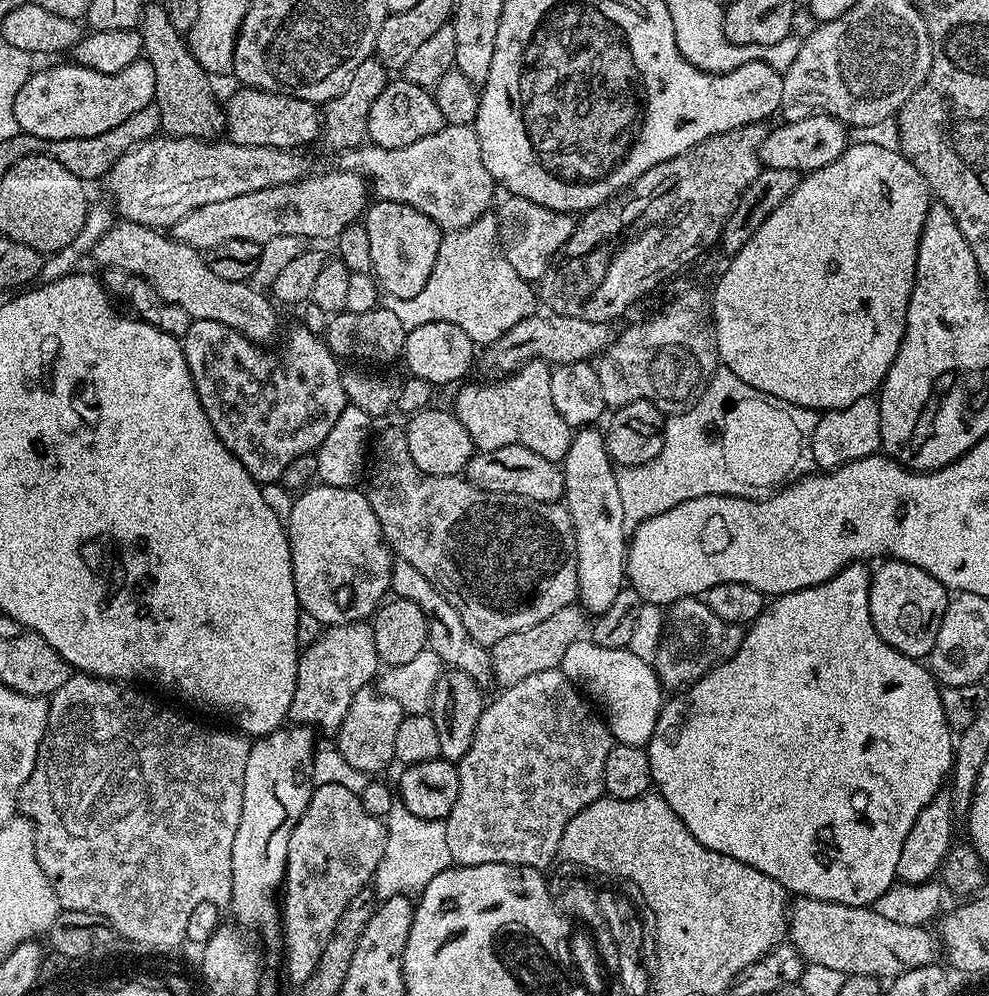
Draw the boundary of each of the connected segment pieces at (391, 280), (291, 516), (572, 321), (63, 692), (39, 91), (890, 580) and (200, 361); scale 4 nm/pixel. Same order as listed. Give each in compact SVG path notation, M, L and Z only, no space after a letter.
M389 200L369 203L362 223L370 238L371 273L377 284L387 295L394 298L414 298L414 294L419 294L422 286L426 286L430 270L434 270L442 229L433 220L426 218L426 214Z
M323 482L317 485L317 488L306 489L293 502L292 509L288 512L288 520L286 516L296 597L301 609L314 614L314 618L318 618L322 626L353 624L359 620L367 621L389 595L390 574L394 563L393 553L388 547L388 541L382 534L382 526L363 491L356 488L330 486Z
M533 314L527 316L522 322L518 322L518 326L512 326L510 330L506 330L506 334L502 334L502 338L498 338L494 343L487 345L483 349L484 352L478 356L478 372L480 368L481 377L499 378L501 376L510 376L513 372L518 371L526 362L531 360L544 360L550 366L557 364L565 364L566 362L582 362L583 360L591 361L593 358L599 357L601 352L616 341L618 328L612 322L590 322L582 318L570 318L569 316L557 316L555 314Z
M74 674L66 681L61 688L52 693L48 706L48 728L44 731L44 737L38 750L38 758L34 762L34 770L30 774L28 781L20 787L18 797L18 808L27 819L32 822L32 829L36 832L36 861L42 866L42 874L50 882L50 886L56 895L56 901L60 903L61 909L65 912L70 910L82 910L83 912L93 912L108 920L109 926L116 932L117 937L129 940L132 944L137 944L140 948L152 954L172 954L179 944L185 943L186 921L190 918L193 910L201 902L210 902L228 906L232 903L232 847L234 846L234 833L238 831L238 818L242 818L242 790L244 789L244 775L246 774L246 758L250 747L249 737L235 731L219 732L216 728L207 728L204 724L199 724L196 720L187 720L184 716L179 716L172 708L163 708L160 704L155 704L148 696L143 696L140 692L135 692L135 687L121 686L115 680L98 680L95 676L87 674Z
M143 58L135 60L126 70L118 74L98 74L98 70L84 68L75 62L56 64L53 68L33 71L27 82L18 90L18 98L14 98L14 118L16 127L27 136L37 136L43 140L61 140L62 138L94 138L94 134L106 134L106 130L114 130L130 114L138 114L142 106L153 103L154 66Z
M888 558L877 563L875 567L870 572L870 618L874 622L874 630L878 630L881 638L890 646L894 646L894 650L913 658L928 658L935 646L943 615L946 614L950 599L949 589L938 583L930 574L926 574L926 570L901 560Z
M193 320L182 343L194 390L202 402L202 410L206 410L206 418L210 418L210 426L214 426L214 434L218 434L226 450L242 462L250 478L261 486L274 483L299 456L311 457L326 442L326 434L330 434L334 422L338 422L342 410L349 405L342 386L341 361L309 328L297 326L281 348L267 352L267 347L247 340L230 326L222 326L222 322Z

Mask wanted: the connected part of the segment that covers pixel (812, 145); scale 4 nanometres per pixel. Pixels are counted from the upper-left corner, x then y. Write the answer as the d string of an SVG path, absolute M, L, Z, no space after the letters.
M826 114L798 118L780 122L773 132L772 129L765 131L764 141L760 147L760 162L764 168L794 170L807 174L814 170L822 170L822 166L830 166L834 158L838 158L847 150L849 143L849 129L838 118Z

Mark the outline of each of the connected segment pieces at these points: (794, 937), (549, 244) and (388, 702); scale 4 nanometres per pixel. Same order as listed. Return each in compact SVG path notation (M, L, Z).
M809 896L790 904L790 942L810 964L821 964L845 976L866 974L877 978L895 978L901 972L933 963L938 956L938 940L924 926L910 926L882 918L875 907L859 908L838 902L815 900Z
M505 195L505 200L501 202L500 208L498 204L498 219L500 222L500 234L502 237L502 251L504 257L510 262L510 266L514 266L514 270L518 270L518 274L526 281L539 282L544 276L544 272L552 265L553 260L560 254L564 243L570 238L572 233L572 222L569 217L561 216L553 213L533 212L530 211L530 205L526 198L521 196Z
M371 687L358 690L358 694L354 694L354 702L350 702L350 710L346 710L346 718L342 718L339 732L335 733L334 747L342 754L342 758L346 758L346 762L350 762L350 766L354 766L354 770L380 774L383 768L390 767L396 760L394 738L405 715L402 706L398 706L394 698Z

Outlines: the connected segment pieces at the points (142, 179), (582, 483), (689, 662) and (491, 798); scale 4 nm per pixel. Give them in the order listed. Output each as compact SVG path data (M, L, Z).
M157 134L126 150L126 154L114 162L106 177L115 211L135 224L168 230L200 206L223 202L266 187L286 186L305 175L304 164L296 157L299 155L295 151L270 146L238 146L231 142L216 143L220 142Z
M594 426L577 429L561 468L564 474L562 500L575 528L578 604L585 613L599 614L606 611L625 588L628 570L628 529L622 518L616 466L605 450L603 431Z
M687 596L681 600L675 600L667 605L666 615L663 617L663 632L660 636L660 644L657 646L654 667L656 676L660 680L660 687L665 690L687 690L694 682L698 682L711 668L717 664L723 664L725 660L732 659L738 650L738 646L744 640L745 629L738 624L722 622L718 614L714 614L704 604L703 599Z
M559 668L542 670L542 674L530 674L530 678L522 678L514 686L504 688L496 701L485 707L474 730L473 741L470 742L466 754L456 764L458 770L458 802L454 802L454 810L450 810L446 826L446 846L450 846L453 861L460 866L482 866L483 864L521 864L527 868L547 869L547 864L557 859L562 842L562 830L566 830L566 822L574 818L586 806L605 795L604 767L606 754L610 754L614 743L608 725L594 711L593 705L582 695L579 688L564 677Z

